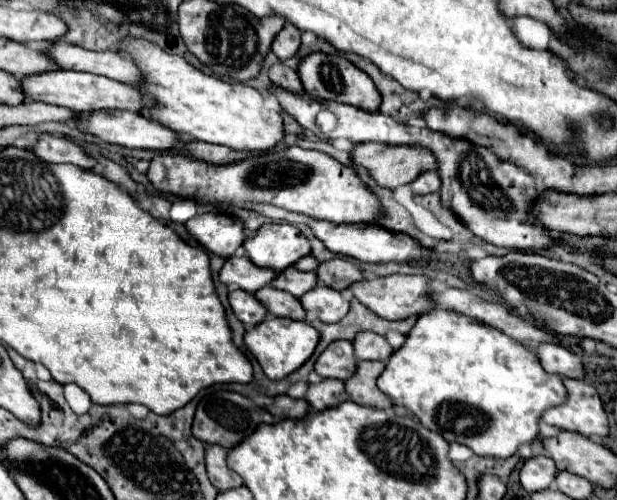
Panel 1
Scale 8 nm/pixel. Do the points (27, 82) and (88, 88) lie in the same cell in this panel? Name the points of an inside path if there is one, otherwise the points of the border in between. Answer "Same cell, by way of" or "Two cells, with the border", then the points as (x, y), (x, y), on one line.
Same cell, by way of (87, 89)

